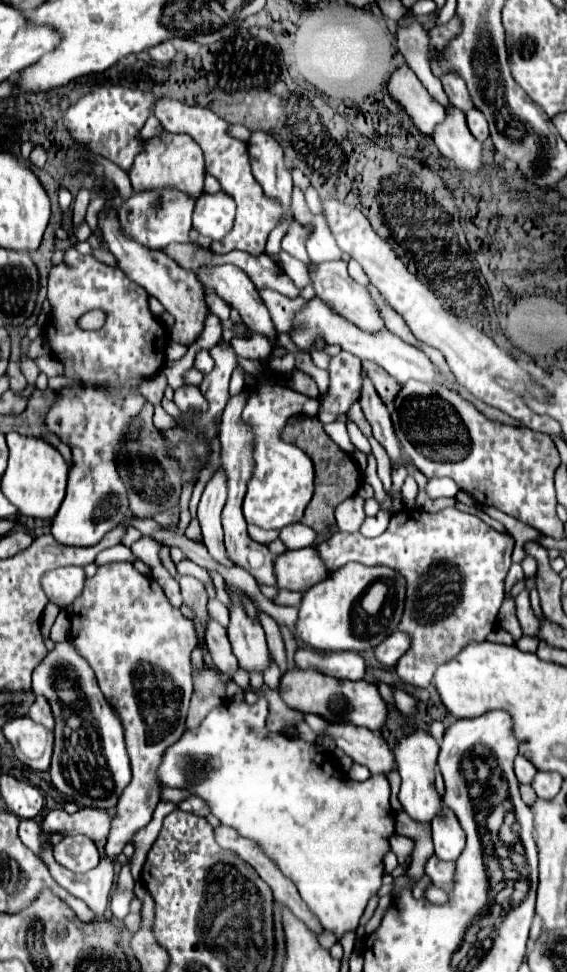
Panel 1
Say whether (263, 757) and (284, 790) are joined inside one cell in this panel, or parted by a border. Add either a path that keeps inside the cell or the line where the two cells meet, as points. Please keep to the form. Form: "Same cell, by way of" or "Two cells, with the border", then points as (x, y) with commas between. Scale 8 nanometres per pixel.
Same cell, by way of (276, 759)

